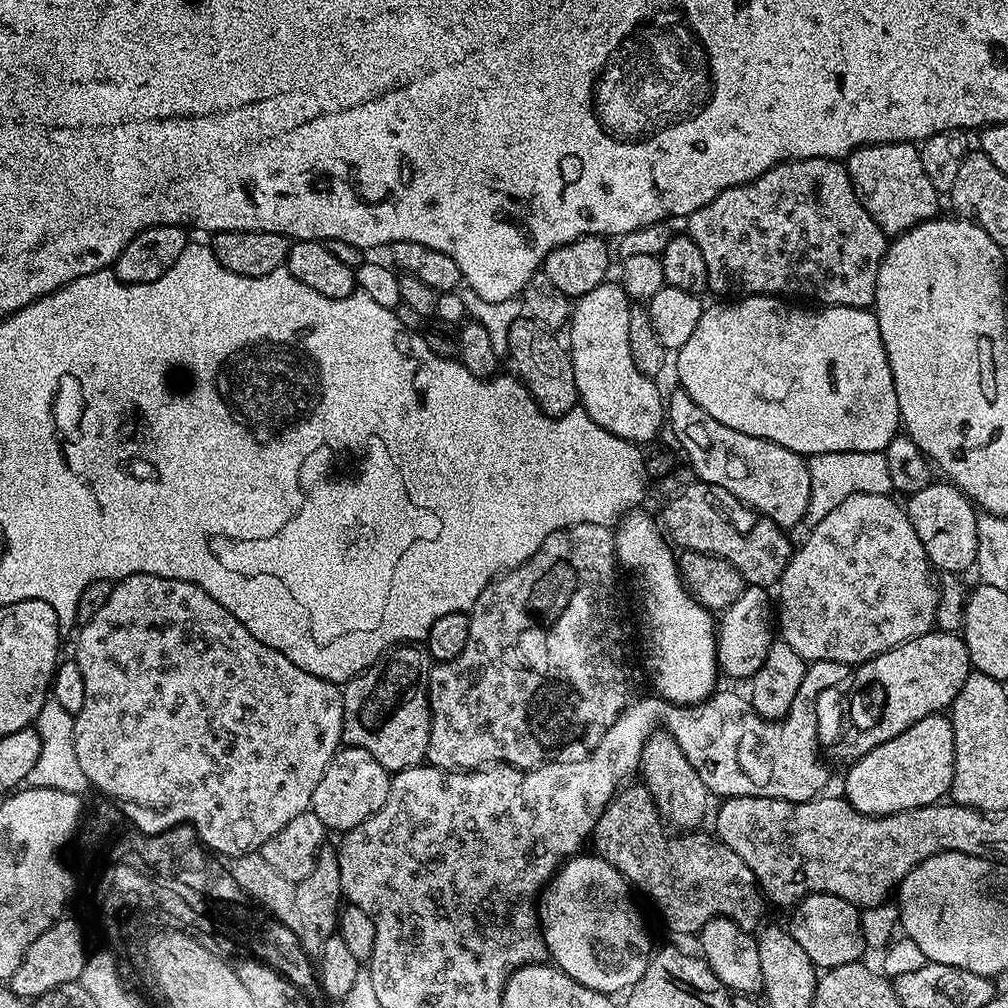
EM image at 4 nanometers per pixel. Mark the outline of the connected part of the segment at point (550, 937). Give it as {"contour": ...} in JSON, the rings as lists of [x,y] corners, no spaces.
{"contour":[[[577,854],[567,860],[558,875],[549,880],[543,889],[542,931],[549,953],[554,957],[555,967],[561,968],[574,982],[582,982],[590,990],[609,994],[623,993],[642,978],[648,961],[654,955],[652,936],[644,925],[644,916],[632,900],[627,900],[630,885],[622,873],[614,870],[602,857],[595,854]]]}

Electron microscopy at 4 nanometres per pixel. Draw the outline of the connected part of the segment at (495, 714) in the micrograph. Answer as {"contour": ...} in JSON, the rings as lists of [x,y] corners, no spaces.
{"contour":[[[575,524],[550,534],[525,564],[497,576],[486,586],[486,590],[482,590],[482,594],[478,594],[470,609],[470,638],[462,654],[452,660],[433,663],[428,674],[428,705],[432,711],[432,725],[427,763],[433,768],[449,770],[471,770],[497,762],[526,769],[545,763],[550,756],[548,751],[555,744],[572,744],[575,740],[584,740],[585,749],[595,748],[602,734],[606,734],[610,725],[620,717],[622,709],[630,703],[628,664],[624,661],[624,628],[616,617],[616,604],[612,601],[612,595],[616,592],[616,572],[618,561],[614,551],[614,534],[609,525]]]}

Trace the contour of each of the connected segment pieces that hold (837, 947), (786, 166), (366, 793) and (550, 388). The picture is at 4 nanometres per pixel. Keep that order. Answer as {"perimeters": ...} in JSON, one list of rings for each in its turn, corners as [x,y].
{"perimeters":[[[[813,892],[811,896],[805,896],[799,904],[795,905],[791,912],[790,931],[794,942],[798,942],[798,946],[802,946],[802,950],[810,954],[817,969],[837,968],[865,959],[866,945],[860,921],[861,909],[856,908],[850,902],[834,894]]],[[[810,158],[809,160],[787,160],[784,164],[776,164],[770,170],[763,172],[756,180],[749,180],[746,184],[739,184],[730,190],[726,190],[722,194],[718,194],[718,198],[714,198],[706,206],[702,206],[698,210],[686,217],[686,234],[694,242],[694,246],[698,246],[698,250],[702,252],[702,259],[706,261],[706,274],[708,275],[708,287],[714,293],[717,292],[717,297],[720,298],[740,298],[746,296],[778,296],[781,298],[796,298],[792,296],[805,296],[808,300],[817,300],[815,303],[820,306],[835,306],[837,308],[866,308],[871,309],[876,303],[876,283],[878,282],[878,270],[880,263],[884,260],[884,253],[888,251],[890,243],[889,237],[885,236],[884,231],[878,226],[878,222],[874,222],[874,218],[870,218],[870,214],[866,214],[866,210],[860,205],[859,198],[854,194],[854,186],[848,177],[848,169],[839,159],[829,158],[823,160],[822,158]]],[[[351,746],[341,747],[326,766],[322,782],[314,789],[311,812],[324,823],[325,829],[343,834],[366,822],[386,802],[390,774],[366,750]]],[[[521,318],[510,326],[507,359],[512,359],[515,375],[524,381],[529,394],[536,400],[544,413],[557,418],[568,415],[577,407],[578,397],[574,386],[574,370],[572,359],[567,351],[555,340],[553,333],[541,328],[530,318]]]]}

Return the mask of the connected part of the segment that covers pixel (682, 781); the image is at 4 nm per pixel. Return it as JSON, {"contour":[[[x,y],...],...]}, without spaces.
{"contour":[[[656,730],[648,737],[648,741],[644,743],[644,753],[640,755],[640,768],[642,769],[642,776],[644,772],[642,783],[652,797],[655,811],[657,813],[661,812],[676,828],[692,828],[688,830],[699,829],[696,827],[703,822],[704,815],[708,812],[710,793],[708,787],[702,782],[702,778],[698,778],[698,772],[694,770],[694,766],[690,766],[690,762],[686,762],[684,749],[678,746],[676,740],[668,735],[667,731]]]}

